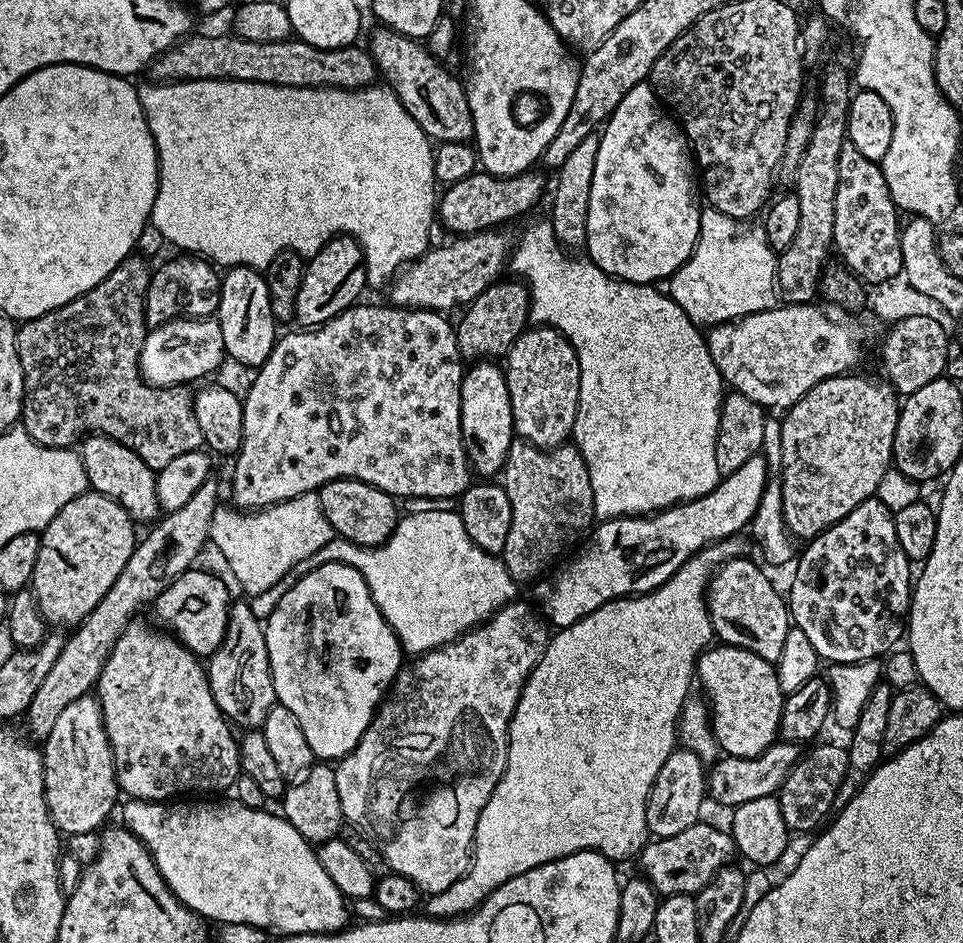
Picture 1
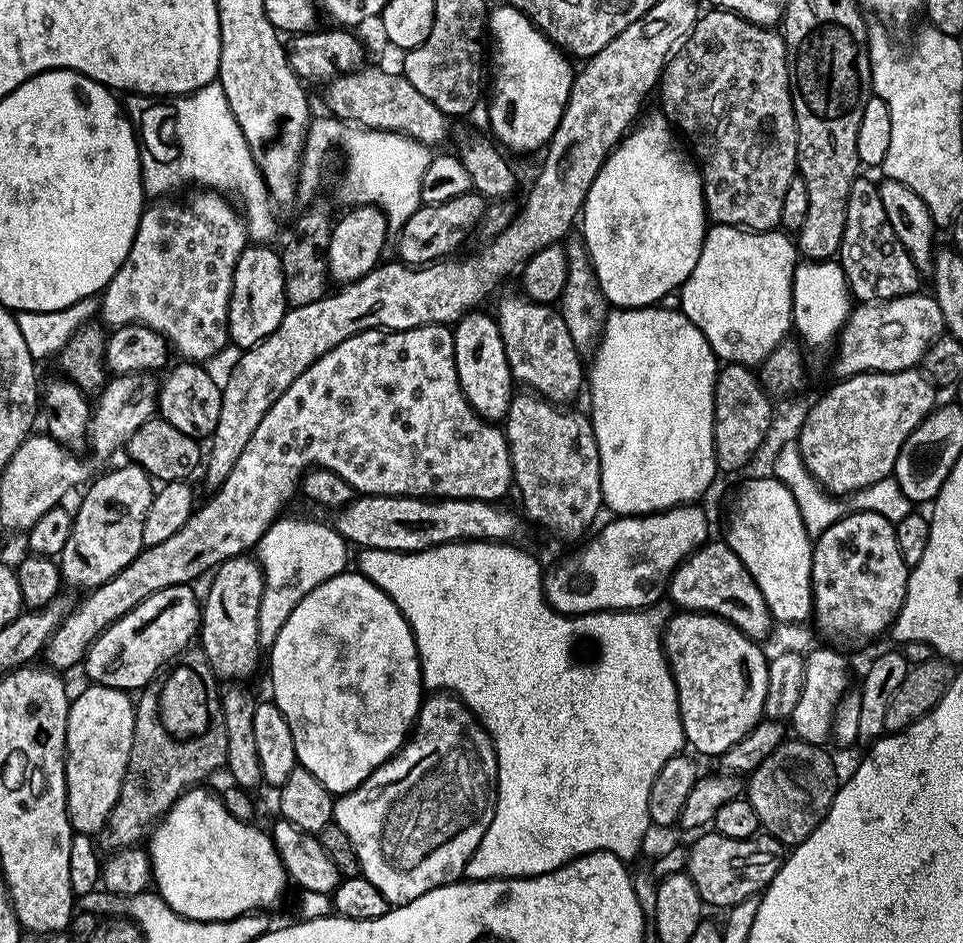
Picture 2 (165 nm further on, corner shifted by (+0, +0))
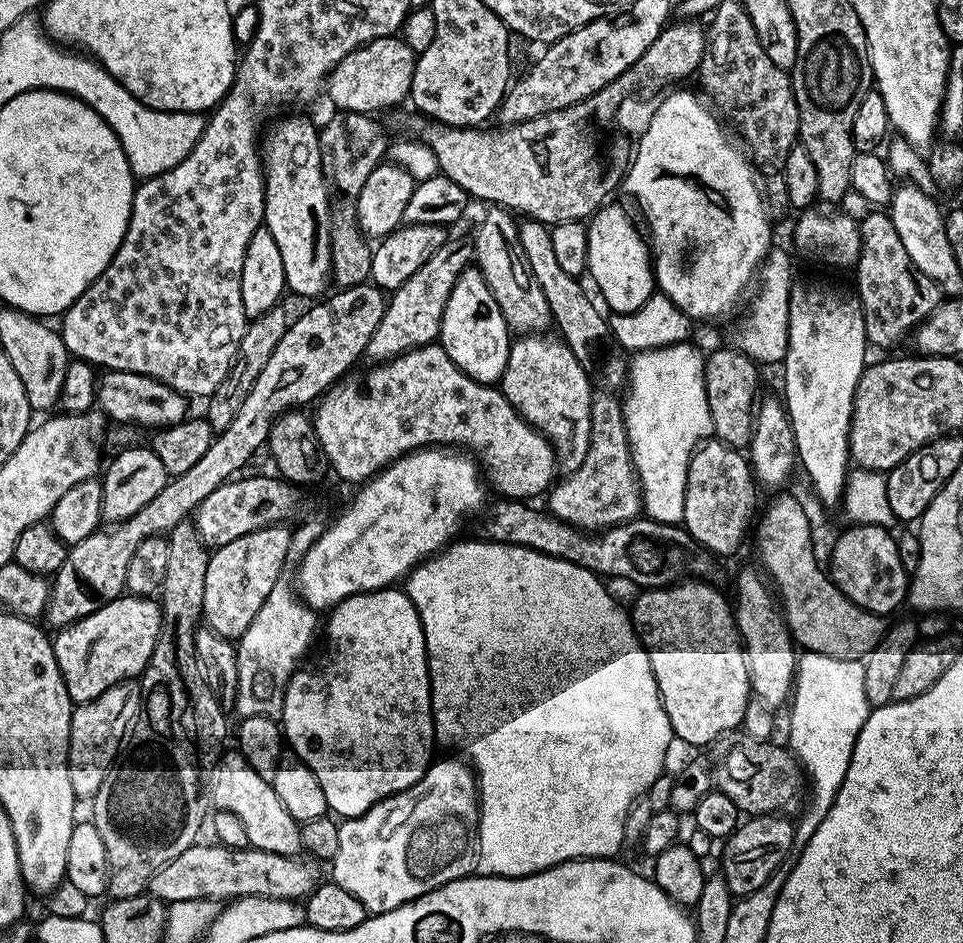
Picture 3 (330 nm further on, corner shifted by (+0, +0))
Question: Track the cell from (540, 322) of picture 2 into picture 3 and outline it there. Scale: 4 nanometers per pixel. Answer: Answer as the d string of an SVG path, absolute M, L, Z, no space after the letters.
M499 206L489 207L487 211L476 228L475 267L480 269L486 286L490 286L490 294L494 294L494 302L498 302L498 310L502 310L502 318L513 333L543 333L547 329L544 327L552 324L550 306L546 302L546 294L542 294L542 286L538 286L526 262L526 254L518 238L517 219L509 209Z

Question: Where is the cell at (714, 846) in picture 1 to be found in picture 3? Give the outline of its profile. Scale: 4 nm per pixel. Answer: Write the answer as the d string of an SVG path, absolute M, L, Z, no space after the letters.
M769 814L745 819L731 836L727 837L724 848L722 875L730 886L733 897L754 894L774 874L774 870L792 851L794 835L793 821L783 820L783 815Z

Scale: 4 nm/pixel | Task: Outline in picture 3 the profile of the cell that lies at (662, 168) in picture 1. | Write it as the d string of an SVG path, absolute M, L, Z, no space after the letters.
M605 203L600 211L587 221L587 275L592 276L601 298L609 304L613 313L629 313L642 307L657 291L654 256L641 229L636 229L631 218L618 205L612 203Z

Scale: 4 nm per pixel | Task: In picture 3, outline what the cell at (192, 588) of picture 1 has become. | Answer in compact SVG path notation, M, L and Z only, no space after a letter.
M124 594L112 604L94 610L94 614L76 620L55 633L52 640L54 658L58 662L73 705L90 704L107 688L115 688L125 683L124 652L140 652L153 643L152 639L157 639L159 616L159 603Z

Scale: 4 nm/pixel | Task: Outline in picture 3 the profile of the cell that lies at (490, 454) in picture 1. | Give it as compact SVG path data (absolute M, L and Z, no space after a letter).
M470 266L458 278L458 282L454 284L454 290L450 290L450 302L446 302L446 310L442 314L442 326L440 327L440 339L438 341L441 348L446 350L446 354L454 363L458 365L470 378L474 378L479 384L495 385L503 376L506 366L508 365L508 350L510 347L510 329L508 324L502 318L502 310L498 310L498 302L494 302L494 294L490 294L490 286L486 286L486 282L482 278L480 269L475 266Z

